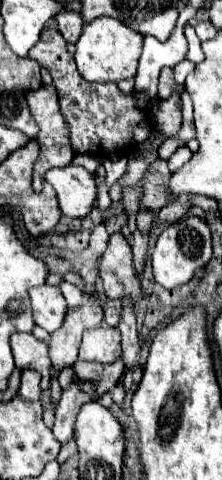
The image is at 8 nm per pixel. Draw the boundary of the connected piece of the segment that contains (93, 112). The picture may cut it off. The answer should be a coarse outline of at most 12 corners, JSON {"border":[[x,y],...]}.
{"border":[[63,35],[29,51],[47,67],[75,153],[149,137],[147,115],[115,83],[85,81]]}

